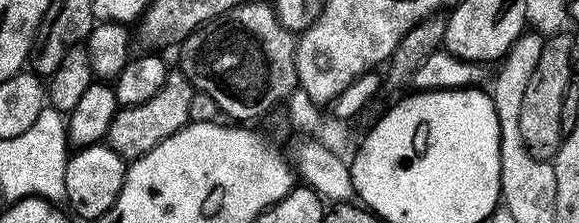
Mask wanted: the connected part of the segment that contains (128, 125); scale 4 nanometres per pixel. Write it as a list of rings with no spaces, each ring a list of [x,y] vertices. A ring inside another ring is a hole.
[[[171,71],[167,74],[165,87],[149,99],[149,103],[129,105],[120,108],[115,114],[113,123],[109,123],[109,131],[105,138],[106,144],[118,151],[124,159],[134,159],[153,151],[157,143],[169,139],[177,131],[181,131],[192,120],[190,115],[190,103],[193,96],[191,84],[182,71]]]

